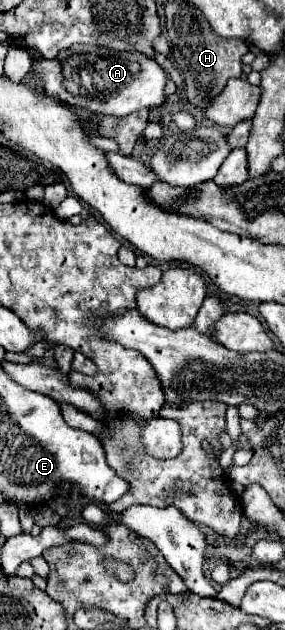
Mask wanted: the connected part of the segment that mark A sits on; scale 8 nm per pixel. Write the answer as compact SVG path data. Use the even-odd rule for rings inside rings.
M76 45L60 51L54 59L32 59L32 81L42 87L44 93L60 97L70 107L80 107L92 113L124 117L144 107L154 109L164 103L164 69L144 57L142 53L118 53L108 51L102 45Z

